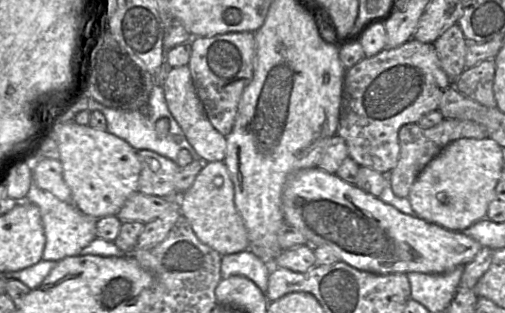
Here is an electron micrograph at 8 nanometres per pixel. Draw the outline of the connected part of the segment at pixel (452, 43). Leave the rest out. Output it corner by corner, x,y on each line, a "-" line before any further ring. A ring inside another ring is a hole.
456,23
446,29
433,43
442,69
451,83
462,74
465,67
467,40

